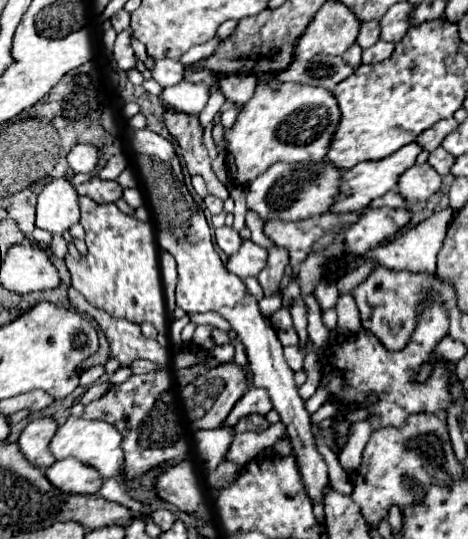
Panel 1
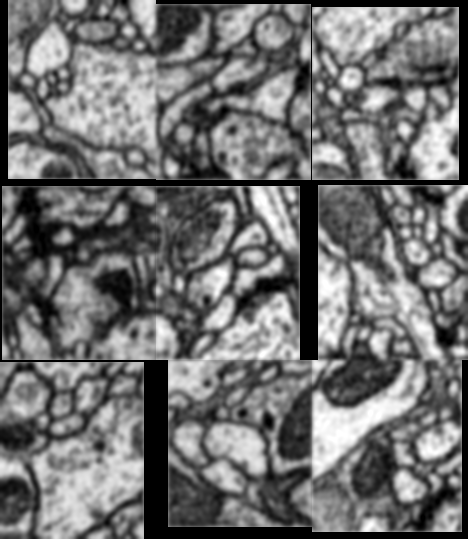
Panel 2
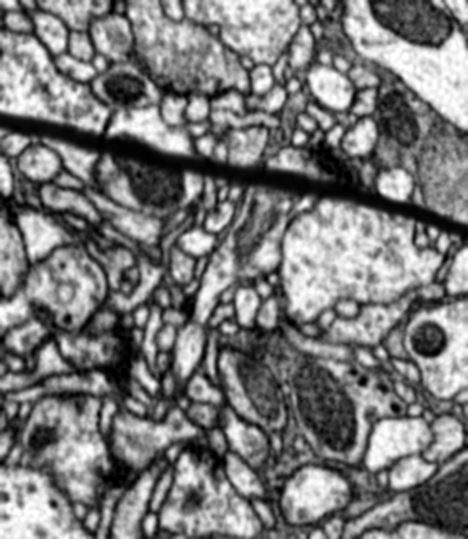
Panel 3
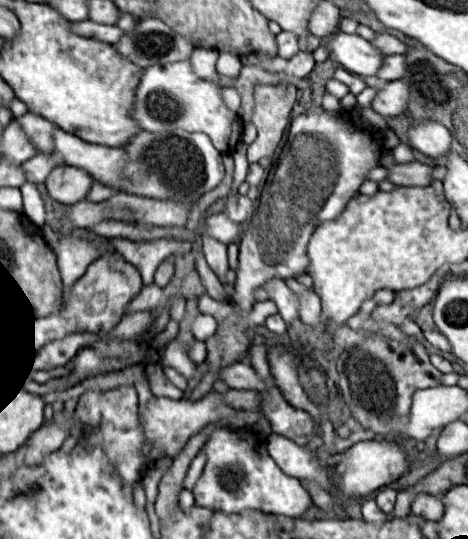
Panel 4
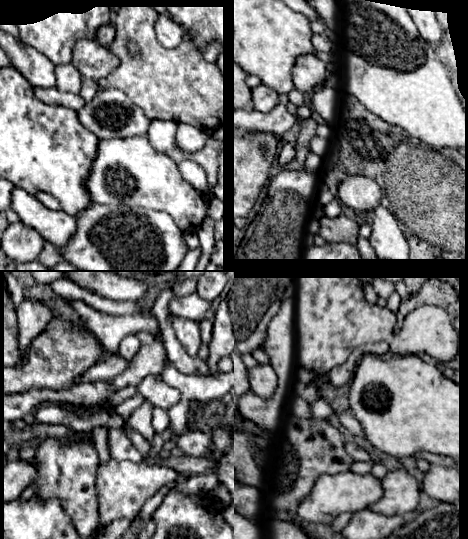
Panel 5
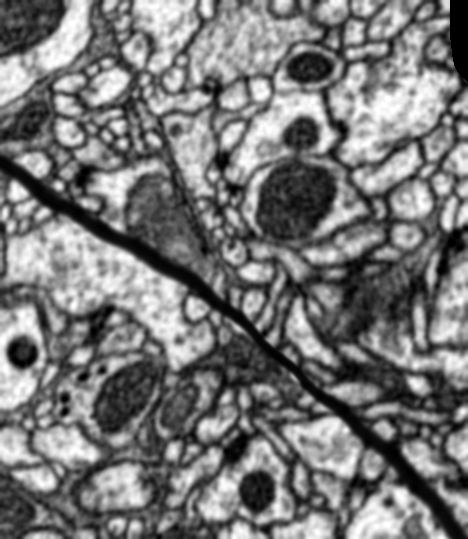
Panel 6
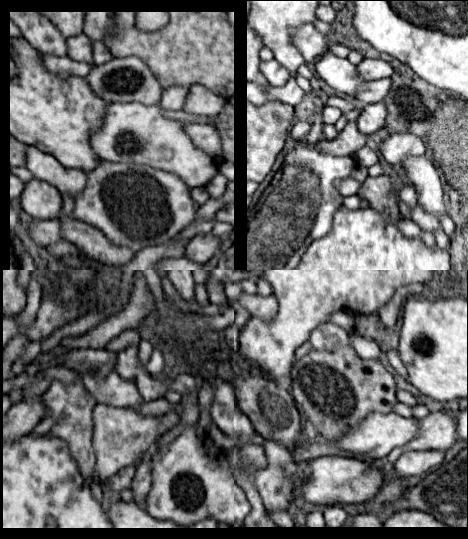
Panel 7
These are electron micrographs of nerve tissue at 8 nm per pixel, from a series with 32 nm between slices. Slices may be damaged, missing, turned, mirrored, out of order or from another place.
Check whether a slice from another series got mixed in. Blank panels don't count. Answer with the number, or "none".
none

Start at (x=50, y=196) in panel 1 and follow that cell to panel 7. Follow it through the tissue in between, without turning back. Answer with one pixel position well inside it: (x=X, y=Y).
(x=421, y=171)

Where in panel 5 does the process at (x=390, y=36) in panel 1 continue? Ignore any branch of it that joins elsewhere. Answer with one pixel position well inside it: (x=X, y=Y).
(x=27, y=62)

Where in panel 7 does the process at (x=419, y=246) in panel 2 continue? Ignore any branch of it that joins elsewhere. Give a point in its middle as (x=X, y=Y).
(x=201, y=249)

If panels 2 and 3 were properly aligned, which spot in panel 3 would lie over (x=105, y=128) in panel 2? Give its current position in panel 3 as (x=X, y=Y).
(x=378, y=284)

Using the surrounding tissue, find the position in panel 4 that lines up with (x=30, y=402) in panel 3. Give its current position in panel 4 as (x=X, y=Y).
(x=72, y=401)

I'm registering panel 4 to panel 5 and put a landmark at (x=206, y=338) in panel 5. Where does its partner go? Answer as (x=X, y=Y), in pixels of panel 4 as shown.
(x=234, y=263)

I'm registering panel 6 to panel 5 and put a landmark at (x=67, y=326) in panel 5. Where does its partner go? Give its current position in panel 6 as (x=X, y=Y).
(x=377, y=299)

